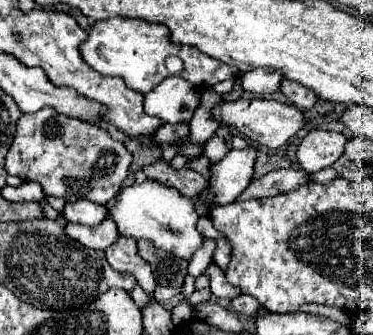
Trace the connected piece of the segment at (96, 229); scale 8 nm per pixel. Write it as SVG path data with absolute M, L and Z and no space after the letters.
M109 218L103 220L103 224L99 224L99 226L69 224L67 226L67 234L73 236L75 240L79 240L83 246L95 248L95 250L105 250L113 242L119 240L119 236L117 236L117 224L113 220L109 220Z

